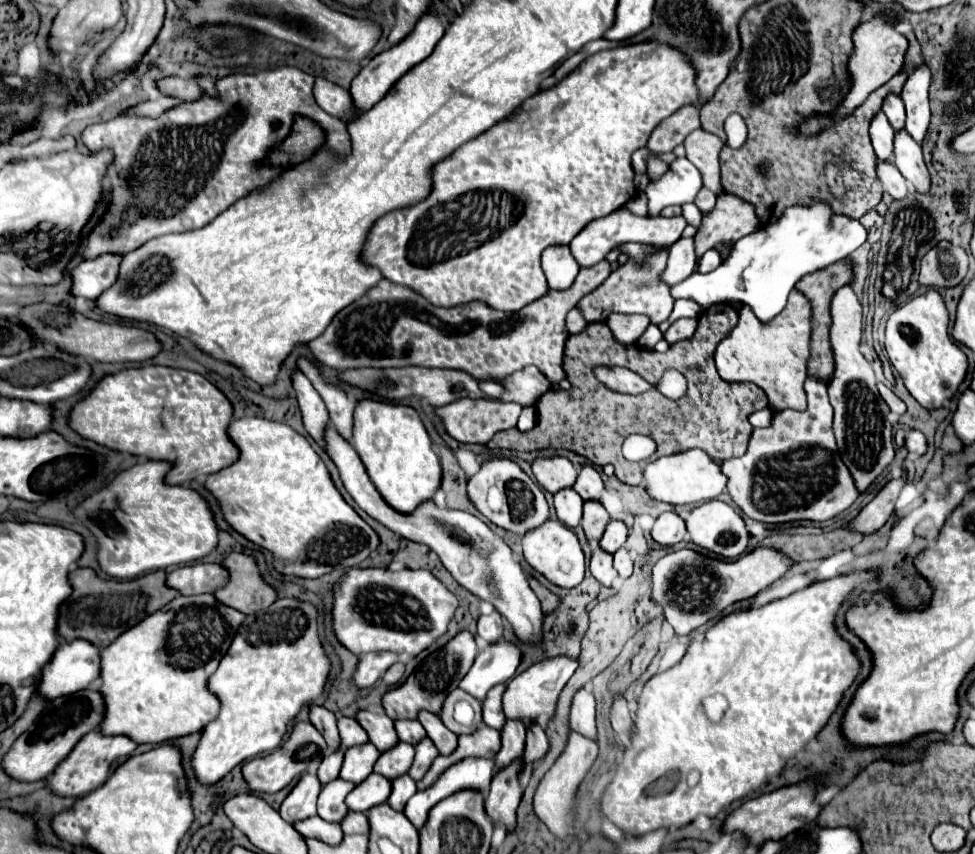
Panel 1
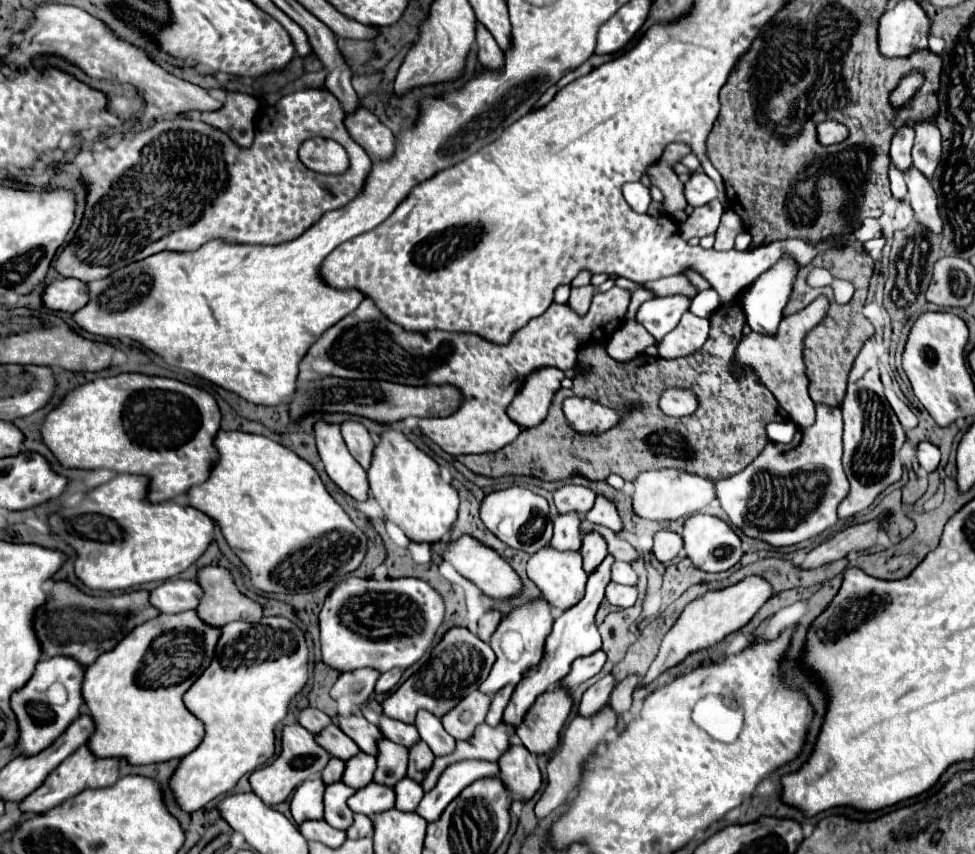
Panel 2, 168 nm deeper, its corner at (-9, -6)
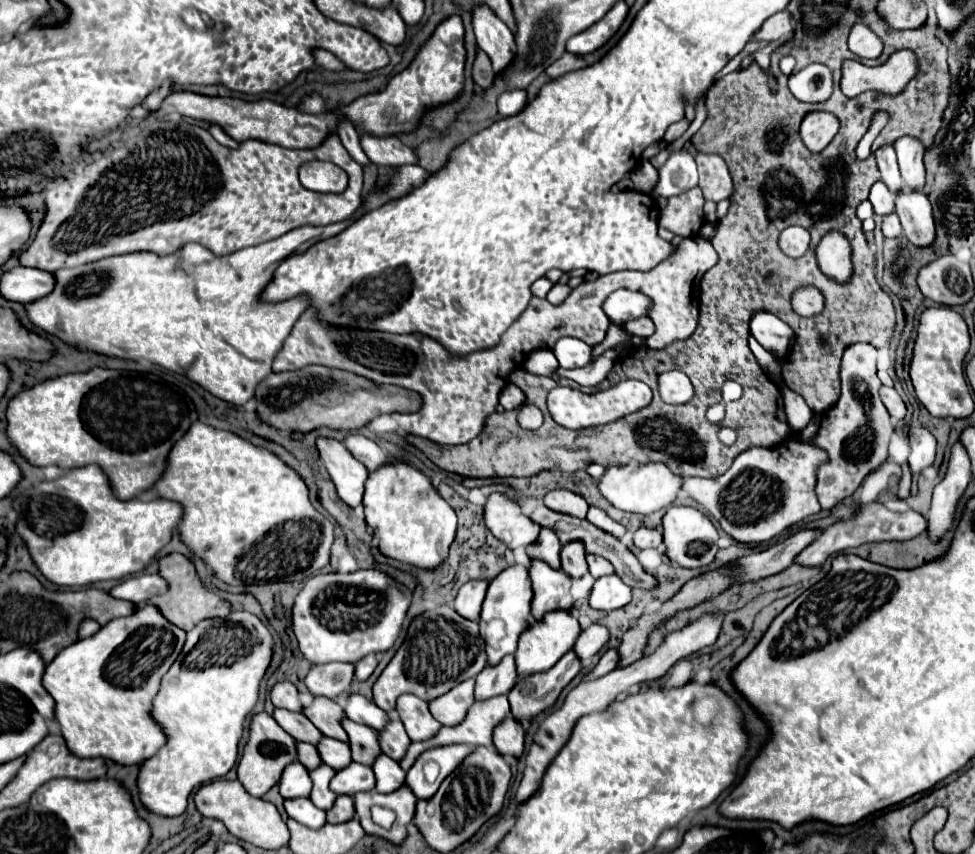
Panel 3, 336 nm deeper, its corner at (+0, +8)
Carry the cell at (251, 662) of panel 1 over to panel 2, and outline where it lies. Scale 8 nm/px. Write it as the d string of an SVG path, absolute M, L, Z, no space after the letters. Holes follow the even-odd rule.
M263 617L259 623L233 621L223 627L217 643L217 659L185 693L185 705L205 723L205 737L201 745L183 757L171 787L177 803L185 811L197 811L219 795L229 793L237 781L267 763L275 755L275 725L289 713L291 701L305 689L309 681L309 649L303 629L285 617Z

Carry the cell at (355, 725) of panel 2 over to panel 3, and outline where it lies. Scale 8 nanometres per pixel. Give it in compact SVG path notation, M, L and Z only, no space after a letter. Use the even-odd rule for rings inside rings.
M314 697L314 701L308 707L304 707L302 713L316 725L316 729L320 729L322 735L338 739L338 741L348 741L348 735L344 733L344 729L340 725L344 711L332 699Z

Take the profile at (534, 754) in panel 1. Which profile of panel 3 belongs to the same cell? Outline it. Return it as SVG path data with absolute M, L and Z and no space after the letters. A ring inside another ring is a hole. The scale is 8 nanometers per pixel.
M568 651L552 669L528 675L508 693L512 715L526 723L544 709L552 707L562 689L580 673L580 659Z

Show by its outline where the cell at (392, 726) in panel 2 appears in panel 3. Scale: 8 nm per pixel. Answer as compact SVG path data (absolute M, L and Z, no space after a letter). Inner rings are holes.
M358 693L348 695L348 705L344 707L344 715L356 723L370 725L372 729L382 729L388 723L388 713L384 713L378 705L364 699Z

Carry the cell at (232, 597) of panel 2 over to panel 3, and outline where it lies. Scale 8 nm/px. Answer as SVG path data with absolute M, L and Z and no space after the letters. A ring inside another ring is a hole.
M172 553L172 555L160 557L158 559L158 575L164 577L164 581L168 581L168 593L156 595L156 597L152 597L152 601L142 603L142 605L156 605L160 609L160 613L164 613L164 617L168 621L172 621L172 625L178 625L180 629L190 631L202 619L228 617L230 615L230 603L220 599L216 593L204 589L204 585L200 583L200 579L194 571L194 565L184 555Z

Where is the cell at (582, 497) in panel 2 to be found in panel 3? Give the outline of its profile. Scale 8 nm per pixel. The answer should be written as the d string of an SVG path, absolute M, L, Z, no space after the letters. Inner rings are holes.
M566 489L550 491L544 497L544 505L558 513L570 513L572 517L580 517L580 519L586 519L586 513L588 513L588 503L584 501L584 497Z

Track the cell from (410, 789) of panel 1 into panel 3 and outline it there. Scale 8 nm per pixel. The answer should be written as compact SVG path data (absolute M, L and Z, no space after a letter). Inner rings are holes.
M386 755L376 757L376 761L372 763L372 771L376 775L374 789L378 793L392 793L406 781L406 773L400 769L400 765Z

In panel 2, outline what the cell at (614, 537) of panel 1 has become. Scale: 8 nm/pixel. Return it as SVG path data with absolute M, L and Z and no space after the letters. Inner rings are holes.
M607 555L603 559L603 563L589 575L585 597L577 605L573 605L571 609L559 613L559 617L555 619L553 631L551 631L551 635L547 637L547 643L545 643L545 655L543 655L541 663L533 671L525 673L523 681L515 687L515 691L511 695L511 701L509 701L507 709L505 709L503 721L509 723L511 727L521 725L521 719L525 717L525 711L529 711L533 701L541 693L545 693L549 687L555 687L557 681L561 681L569 673L569 667L577 657L583 657L583 655L589 655L589 653L601 649L601 635L599 635L597 625L595 625L595 613L597 613L597 609L599 609L599 605L601 605L601 601L605 597L605 587L611 581L609 571L611 571L613 561L615 561L613 555Z

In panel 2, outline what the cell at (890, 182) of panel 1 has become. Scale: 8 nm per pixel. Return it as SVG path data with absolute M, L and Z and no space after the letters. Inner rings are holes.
M909 199L895 201L895 221L899 229L905 229L913 221L913 209L909 207Z

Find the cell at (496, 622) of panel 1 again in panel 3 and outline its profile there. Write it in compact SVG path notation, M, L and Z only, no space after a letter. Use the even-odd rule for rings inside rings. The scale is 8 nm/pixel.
M468 581L464 587L460 587L454 601L454 609L462 617L478 621L486 589L488 589L488 581Z

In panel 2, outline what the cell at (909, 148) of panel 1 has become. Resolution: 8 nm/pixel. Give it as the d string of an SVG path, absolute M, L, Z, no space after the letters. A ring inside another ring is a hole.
M913 167L905 171L905 181L909 187L909 201L915 211L915 217L933 233L939 233L943 223L937 211L937 193L933 191L931 181L925 179L921 171L913 171Z

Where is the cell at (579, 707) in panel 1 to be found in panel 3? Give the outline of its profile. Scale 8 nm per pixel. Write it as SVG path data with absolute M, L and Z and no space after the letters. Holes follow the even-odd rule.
M608 649L608 651L600 657L598 665L596 665L596 667L584 677L584 681L588 681L588 679L596 679L596 677L602 677L602 675L614 671L614 669L618 667L618 661L620 661L618 651L616 651L616 649Z

